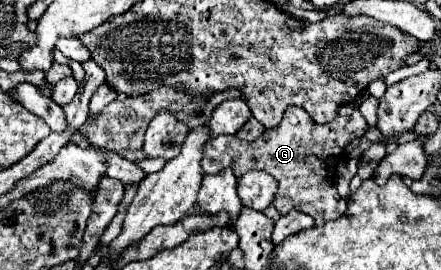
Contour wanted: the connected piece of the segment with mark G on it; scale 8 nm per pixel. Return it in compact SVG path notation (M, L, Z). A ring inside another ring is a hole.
M289 106L277 128L265 130L251 142L237 136L219 136L215 140L209 140L207 148L203 148L203 172L215 174L225 166L231 168L239 178L250 170L265 170L279 184L273 200L273 206L279 214L299 210L313 216L315 226L323 226L325 222L343 216L347 210L347 202L337 194L333 182L335 166L337 160L341 160L345 154L345 146L355 138L365 136L365 130L367 122L357 108L347 118L337 114L335 120L317 124L303 108Z

